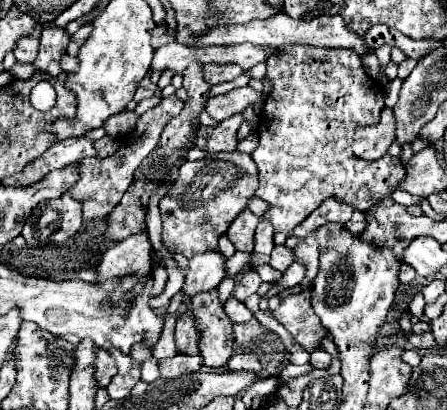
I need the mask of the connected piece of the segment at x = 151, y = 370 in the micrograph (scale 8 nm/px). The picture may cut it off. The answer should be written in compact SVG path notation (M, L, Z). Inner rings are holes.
M151 357L143 363L143 369L141 369L141 381L145 383L153 383L155 379L159 379L159 371L157 371L157 359Z

